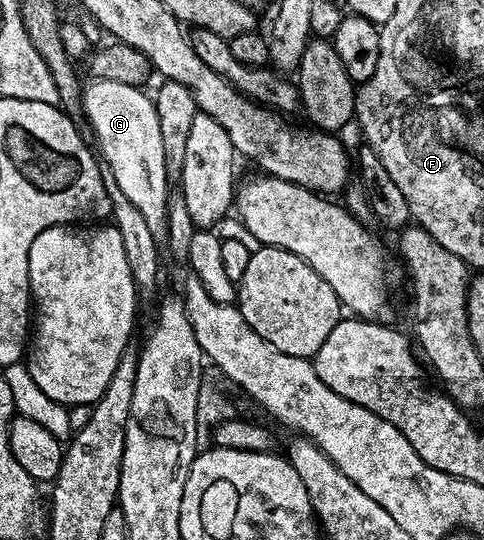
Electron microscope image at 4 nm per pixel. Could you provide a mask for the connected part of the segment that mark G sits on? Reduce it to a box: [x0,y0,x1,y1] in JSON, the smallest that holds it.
[82,78,172,240]

